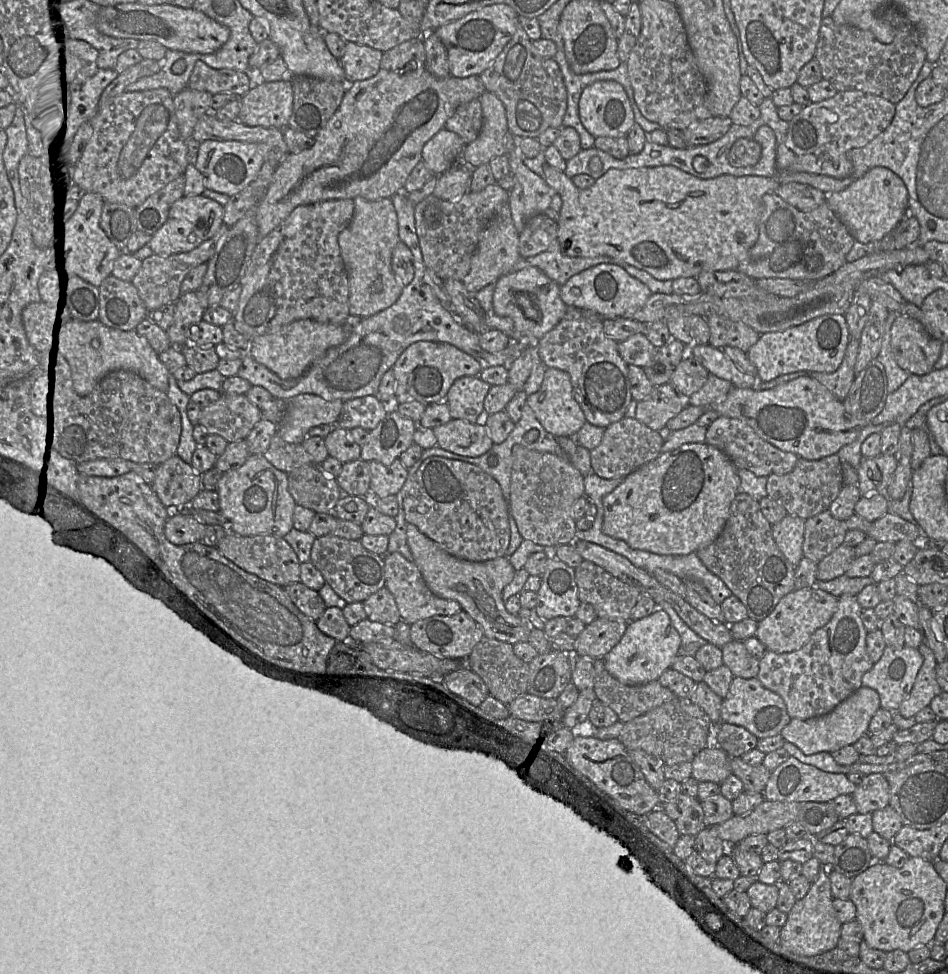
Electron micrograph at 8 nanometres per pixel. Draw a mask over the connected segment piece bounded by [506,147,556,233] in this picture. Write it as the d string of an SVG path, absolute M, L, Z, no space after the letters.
M519 147L507 152L510 175L514 178L514 187L509 192L509 206L514 225L520 233L526 222L534 215L544 213L556 192L543 177L532 172L525 164L526 158Z

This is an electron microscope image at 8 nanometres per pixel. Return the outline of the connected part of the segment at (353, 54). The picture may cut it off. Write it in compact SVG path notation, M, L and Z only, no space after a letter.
M347 42L340 64L345 72L345 82L367 80L375 76L381 69L383 52L366 45Z

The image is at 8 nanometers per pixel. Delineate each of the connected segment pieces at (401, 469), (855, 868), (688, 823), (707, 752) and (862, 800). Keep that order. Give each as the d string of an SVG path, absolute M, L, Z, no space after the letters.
M399 458L390 466L371 461L369 462L369 468L371 499L396 495L403 487L408 476L408 469Z
M849 833L841 843L834 847L834 862L828 869L854 878L874 861L867 838Z
M681 793L674 800L662 803L662 808L674 821L681 835L696 836L706 827L704 812L697 797Z
M710 744L692 760L692 777L698 782L721 784L732 774L730 758L720 747Z
M882 773L866 775L852 798L859 814L872 814L889 805L889 784Z

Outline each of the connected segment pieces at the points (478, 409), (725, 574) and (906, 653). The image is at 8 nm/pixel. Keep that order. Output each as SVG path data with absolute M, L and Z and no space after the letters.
M464 376L456 379L445 401L452 419L485 425L484 400L492 386L479 376Z
M739 493L717 539L696 554L706 568L719 577L745 606L748 618L757 622L771 614L779 601L795 590L793 566L773 539L772 524L764 517L759 501Z
M886 646L878 662L862 677L862 686L875 690L880 699L880 708L890 712L898 712L902 701L910 694L918 671L923 663L923 657L917 648L904 646L896 648Z

